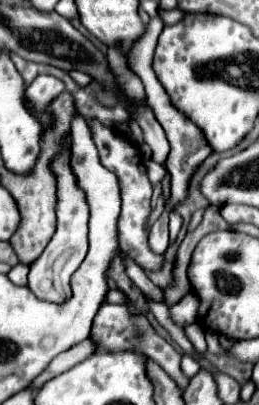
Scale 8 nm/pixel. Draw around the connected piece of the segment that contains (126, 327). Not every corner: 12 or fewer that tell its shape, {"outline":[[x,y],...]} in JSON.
{"outline":[[103,303],[91,327],[95,353],[143,351],[177,381],[181,353],[125,305]]}

